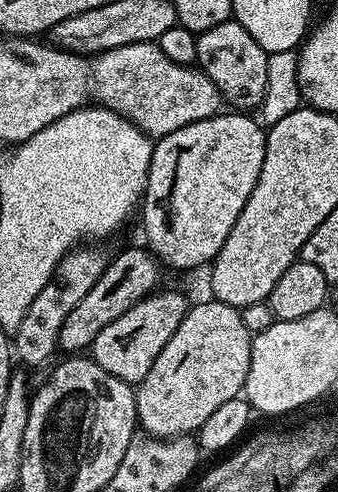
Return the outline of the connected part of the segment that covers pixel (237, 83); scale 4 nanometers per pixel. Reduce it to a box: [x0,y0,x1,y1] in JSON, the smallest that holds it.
[196,19,269,111]

